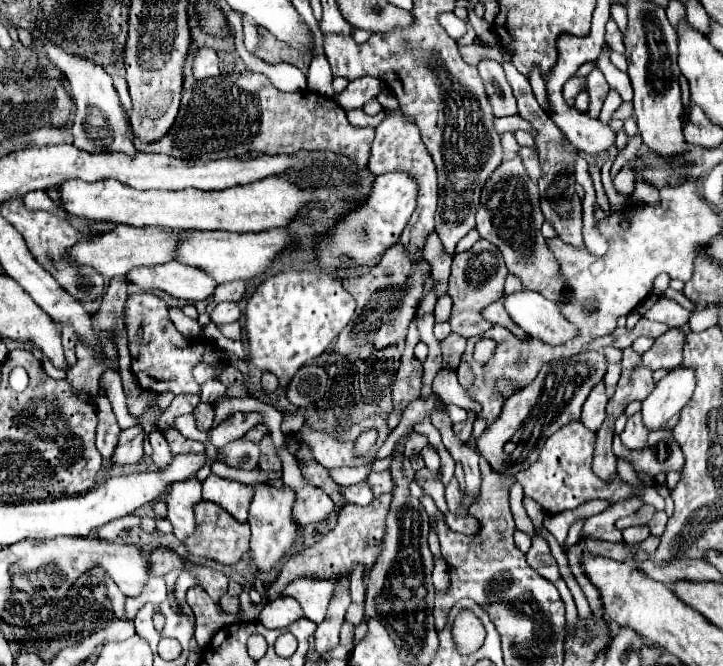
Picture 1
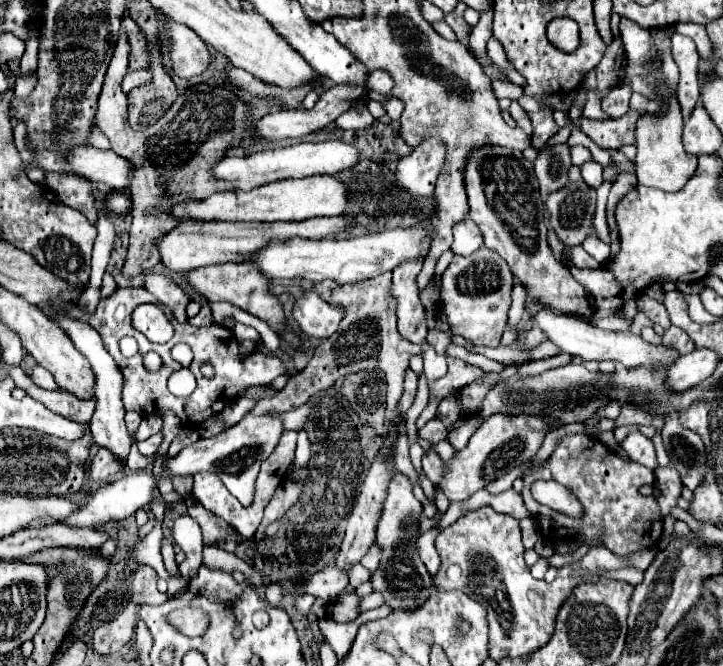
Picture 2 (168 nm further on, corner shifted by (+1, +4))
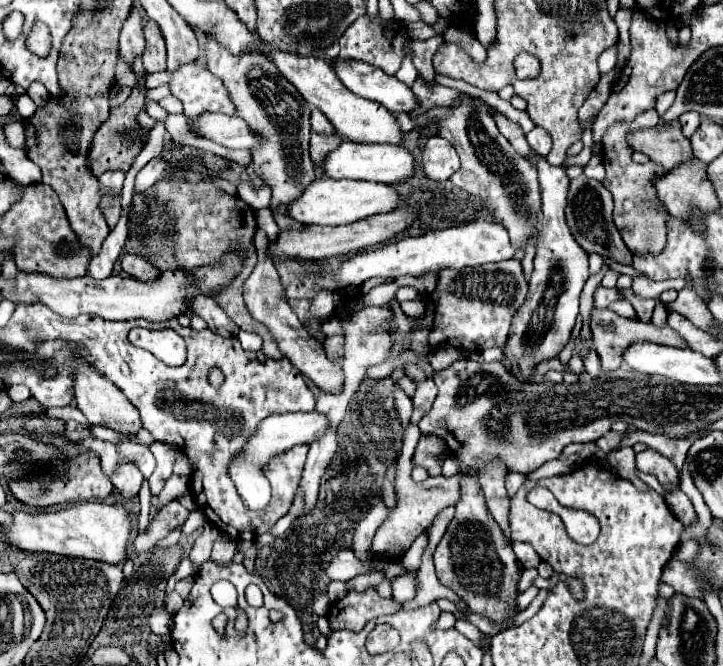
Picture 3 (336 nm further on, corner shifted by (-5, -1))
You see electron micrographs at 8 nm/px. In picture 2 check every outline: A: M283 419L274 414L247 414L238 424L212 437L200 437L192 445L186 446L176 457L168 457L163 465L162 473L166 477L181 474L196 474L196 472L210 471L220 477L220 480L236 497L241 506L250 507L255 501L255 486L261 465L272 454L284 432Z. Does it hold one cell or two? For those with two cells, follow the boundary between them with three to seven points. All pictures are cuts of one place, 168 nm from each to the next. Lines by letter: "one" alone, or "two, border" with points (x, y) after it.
A: one

